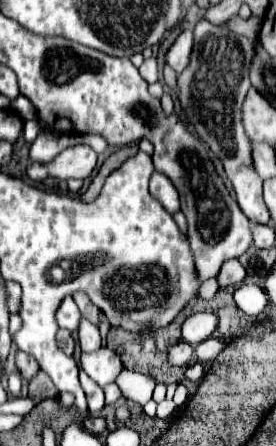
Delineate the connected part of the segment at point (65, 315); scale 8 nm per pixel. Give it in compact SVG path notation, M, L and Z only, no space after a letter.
M67 295L67 297L61 301L61 307L57 309L57 315L55 315L57 325L59 325L61 329L75 331L75 329L77 329L77 323L79 323L79 317L81 317L81 313L79 313L73 297Z

